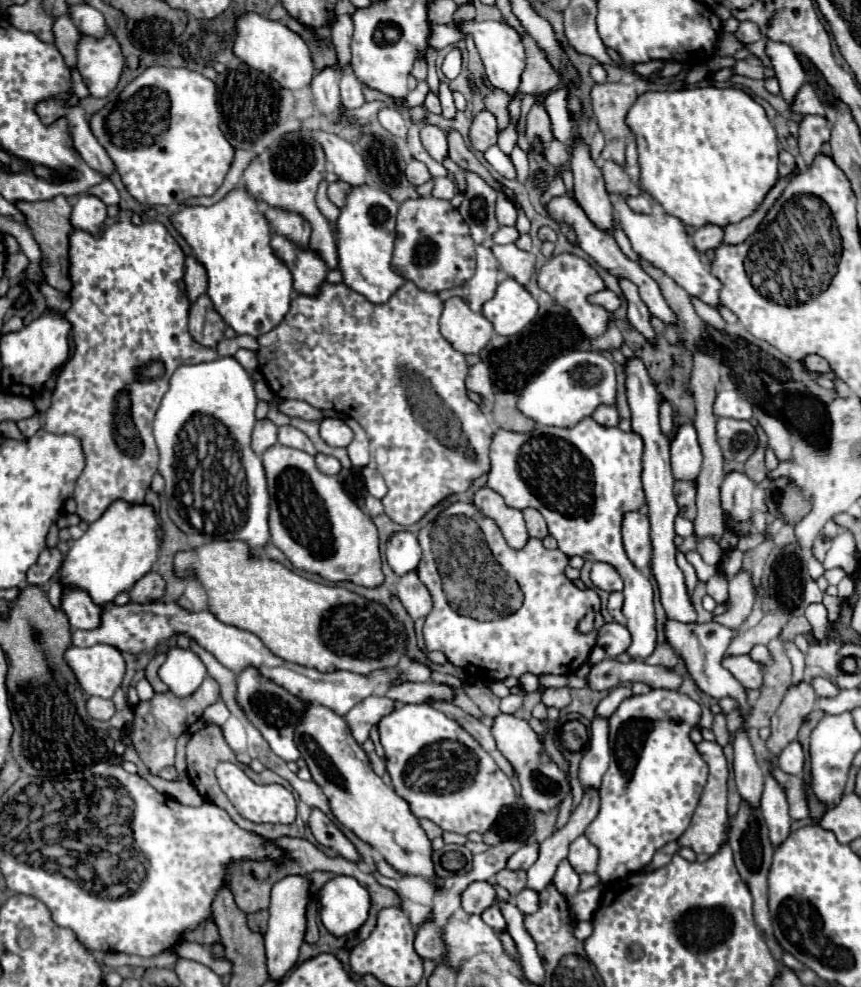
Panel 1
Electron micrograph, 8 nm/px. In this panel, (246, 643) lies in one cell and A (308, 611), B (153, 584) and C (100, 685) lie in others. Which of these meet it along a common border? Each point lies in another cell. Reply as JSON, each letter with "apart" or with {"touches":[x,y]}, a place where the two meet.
{"A":{"touches":[292,661]},"B":{"touches":[146,601]},"C":{"touches":[98,643]}}

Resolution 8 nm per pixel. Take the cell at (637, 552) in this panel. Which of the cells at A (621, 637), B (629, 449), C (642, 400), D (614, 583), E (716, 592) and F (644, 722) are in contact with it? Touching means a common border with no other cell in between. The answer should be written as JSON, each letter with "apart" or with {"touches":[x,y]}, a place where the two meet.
{"A":"apart","B":{"touches":[623,544]},"C":{"touches":[650,541]},"D":"apart","E":"apart","F":"apart"}

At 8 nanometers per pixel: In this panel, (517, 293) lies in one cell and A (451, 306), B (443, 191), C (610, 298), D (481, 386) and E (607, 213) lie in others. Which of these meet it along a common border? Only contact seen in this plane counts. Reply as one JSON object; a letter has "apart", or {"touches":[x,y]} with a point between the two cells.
{"A":{"touches":[488,319]},"B":"apart","C":"apart","D":"apart","E":"apart"}

